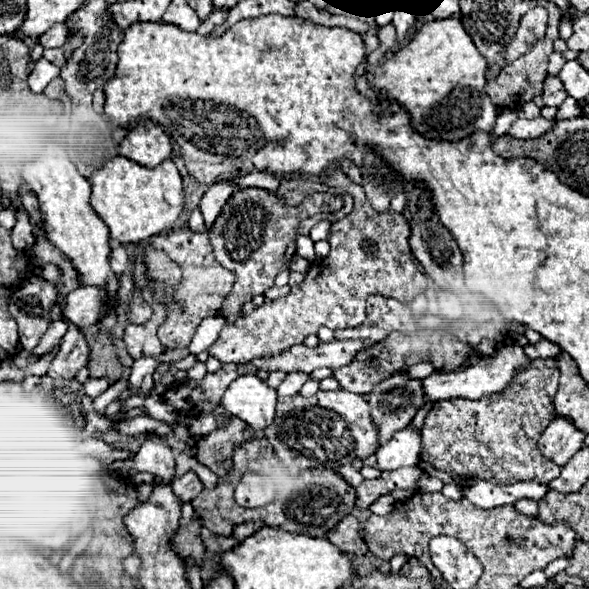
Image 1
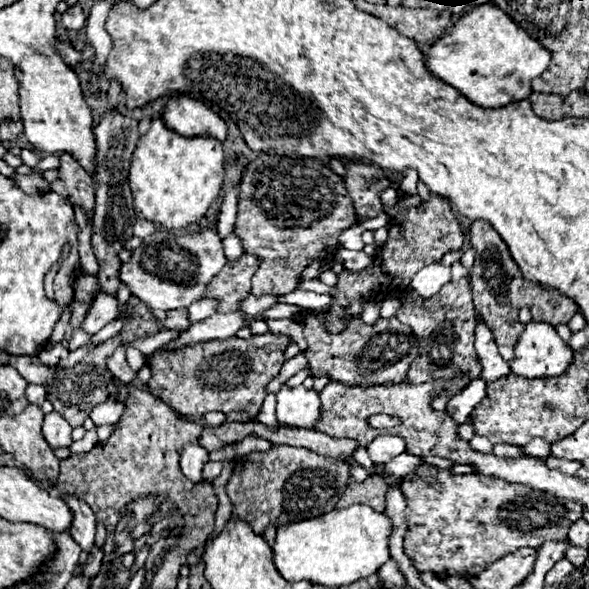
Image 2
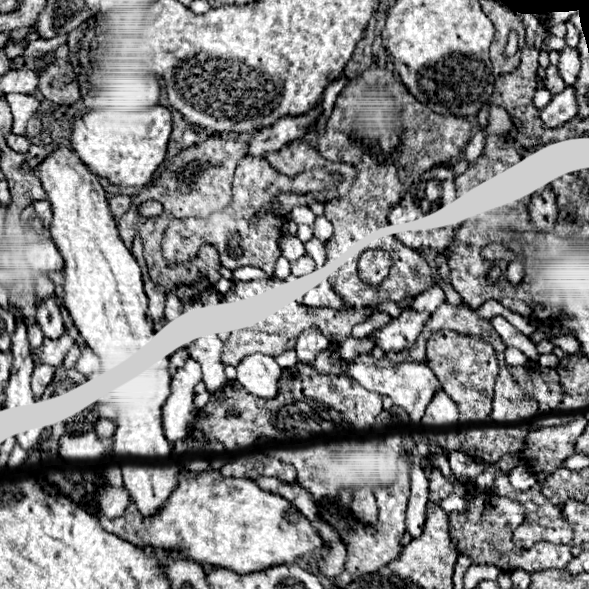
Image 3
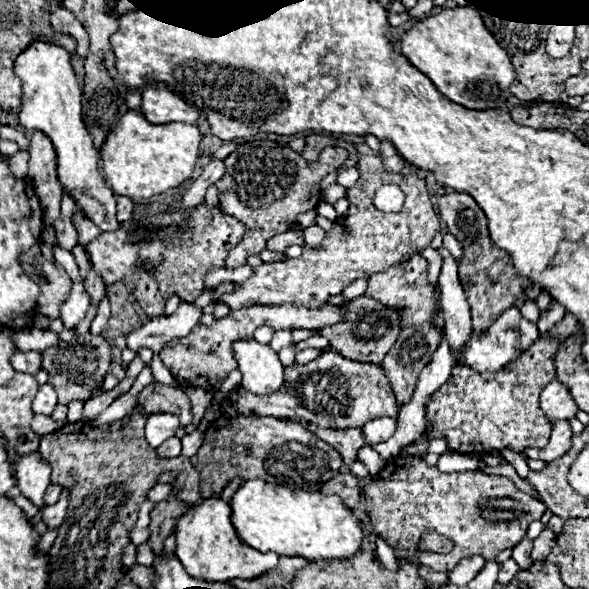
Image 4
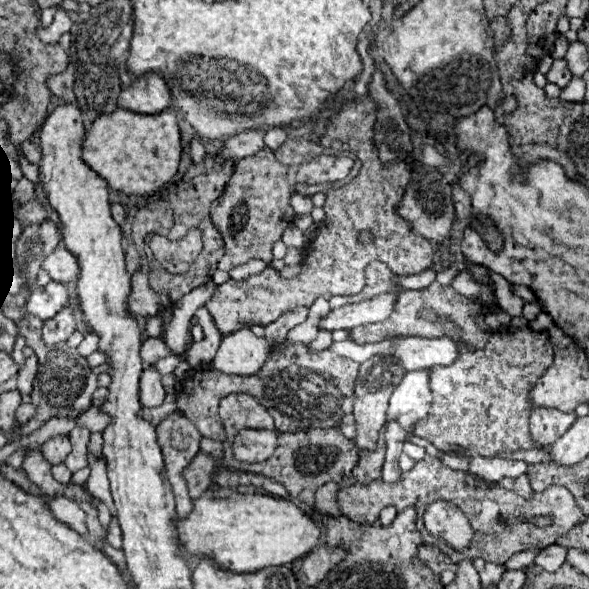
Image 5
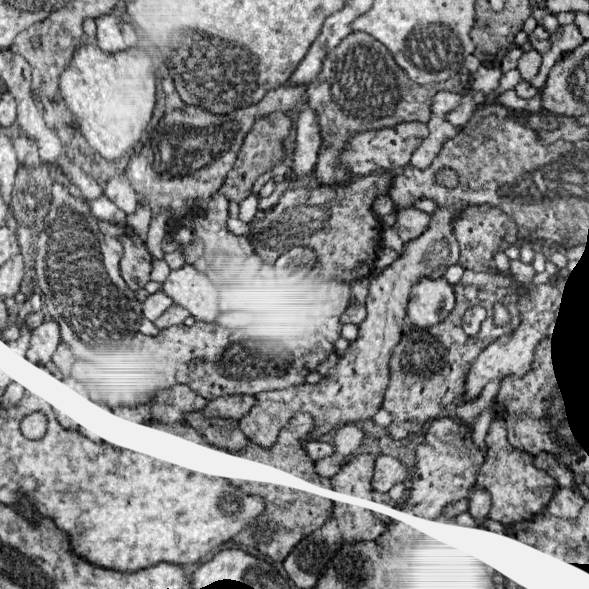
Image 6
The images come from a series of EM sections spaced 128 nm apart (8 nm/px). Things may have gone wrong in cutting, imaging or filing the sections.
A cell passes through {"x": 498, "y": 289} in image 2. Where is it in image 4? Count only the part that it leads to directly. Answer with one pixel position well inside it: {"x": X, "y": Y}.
{"x": 488, "y": 278}

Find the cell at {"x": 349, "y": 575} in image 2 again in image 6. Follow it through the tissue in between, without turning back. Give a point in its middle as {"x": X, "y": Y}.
{"x": 129, "y": 510}

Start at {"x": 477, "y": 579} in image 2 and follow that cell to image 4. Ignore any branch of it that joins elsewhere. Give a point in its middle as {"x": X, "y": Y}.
{"x": 462, "y": 574}

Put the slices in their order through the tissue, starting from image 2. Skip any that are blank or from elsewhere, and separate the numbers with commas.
2, 4, 1, 5, 3, 6

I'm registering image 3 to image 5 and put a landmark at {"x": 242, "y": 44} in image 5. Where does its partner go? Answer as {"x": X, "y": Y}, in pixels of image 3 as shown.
{"x": 245, "y": 45}

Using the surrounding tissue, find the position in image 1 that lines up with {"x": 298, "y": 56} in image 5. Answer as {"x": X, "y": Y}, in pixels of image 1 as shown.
{"x": 286, "y": 95}

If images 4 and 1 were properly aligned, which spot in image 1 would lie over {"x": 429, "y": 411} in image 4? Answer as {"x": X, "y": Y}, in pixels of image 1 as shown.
{"x": 435, "y": 441}

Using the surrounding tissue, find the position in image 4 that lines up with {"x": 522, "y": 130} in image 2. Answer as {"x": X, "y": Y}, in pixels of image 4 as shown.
{"x": 501, "y": 127}

